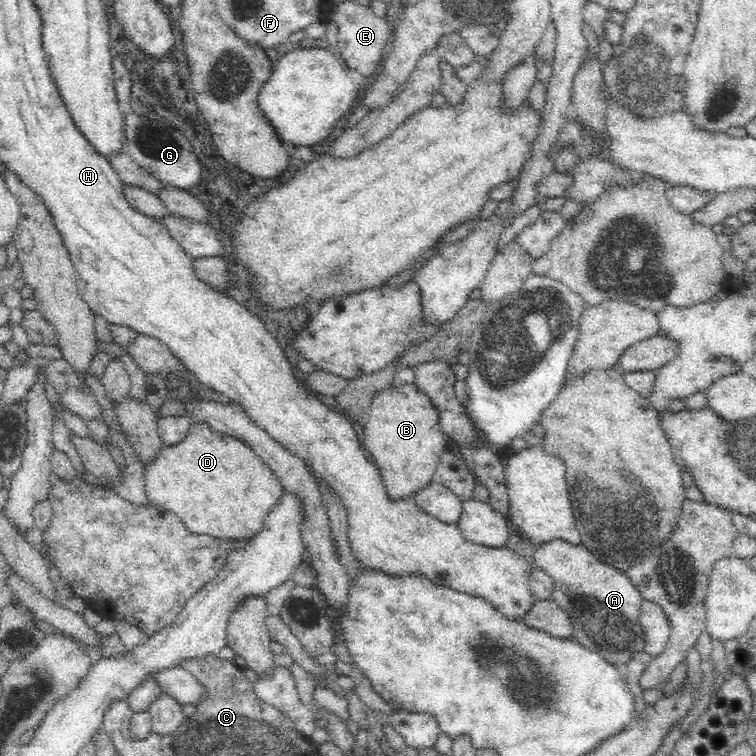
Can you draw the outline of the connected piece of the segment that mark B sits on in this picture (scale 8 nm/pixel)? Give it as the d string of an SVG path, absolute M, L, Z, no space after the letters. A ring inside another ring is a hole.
M416 382L394 383L372 398L362 419L363 448L372 454L393 498L413 496L418 488L435 479L438 458L449 449L439 423L439 414L431 395L418 388Z

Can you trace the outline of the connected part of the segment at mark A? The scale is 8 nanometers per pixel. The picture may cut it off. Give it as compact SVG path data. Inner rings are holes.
M562 539L537 545L534 558L534 566L552 578L551 598L568 613L574 632L571 638L619 669L625 669L636 652L645 651L647 632L640 620L640 609L644 598L633 580L620 569L620 565L602 562L584 545L573 545Z

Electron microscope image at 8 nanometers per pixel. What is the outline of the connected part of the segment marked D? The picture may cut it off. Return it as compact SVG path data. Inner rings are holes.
M207 420L192 422L182 442L163 446L144 474L150 504L177 514L194 534L232 542L252 538L285 493L278 476L251 444L241 436L214 430Z

